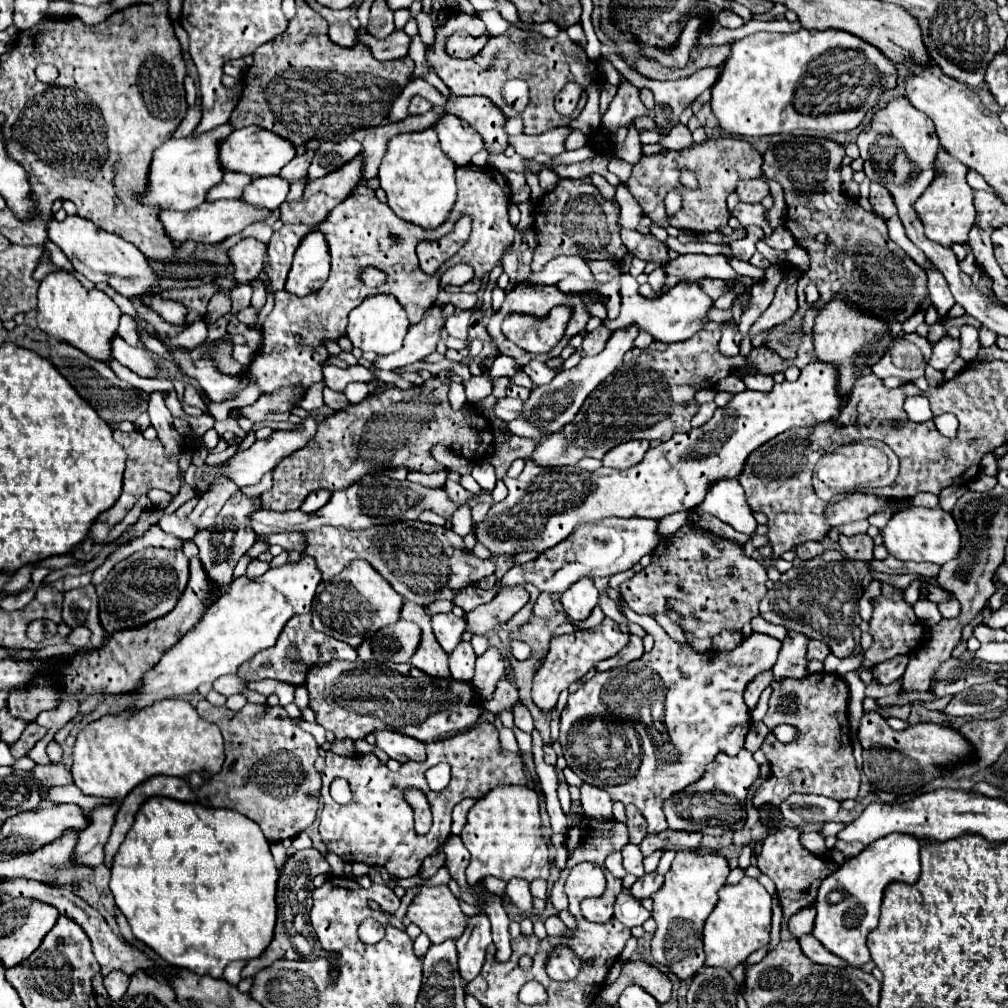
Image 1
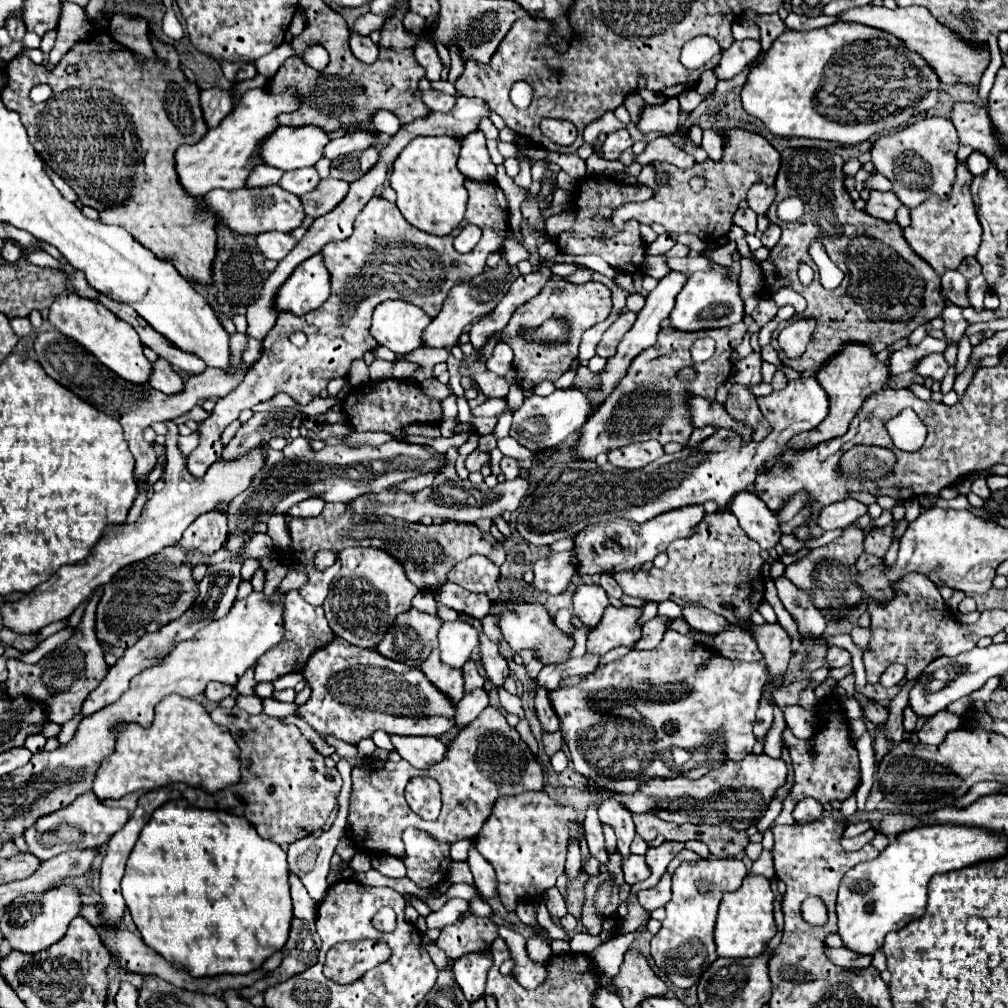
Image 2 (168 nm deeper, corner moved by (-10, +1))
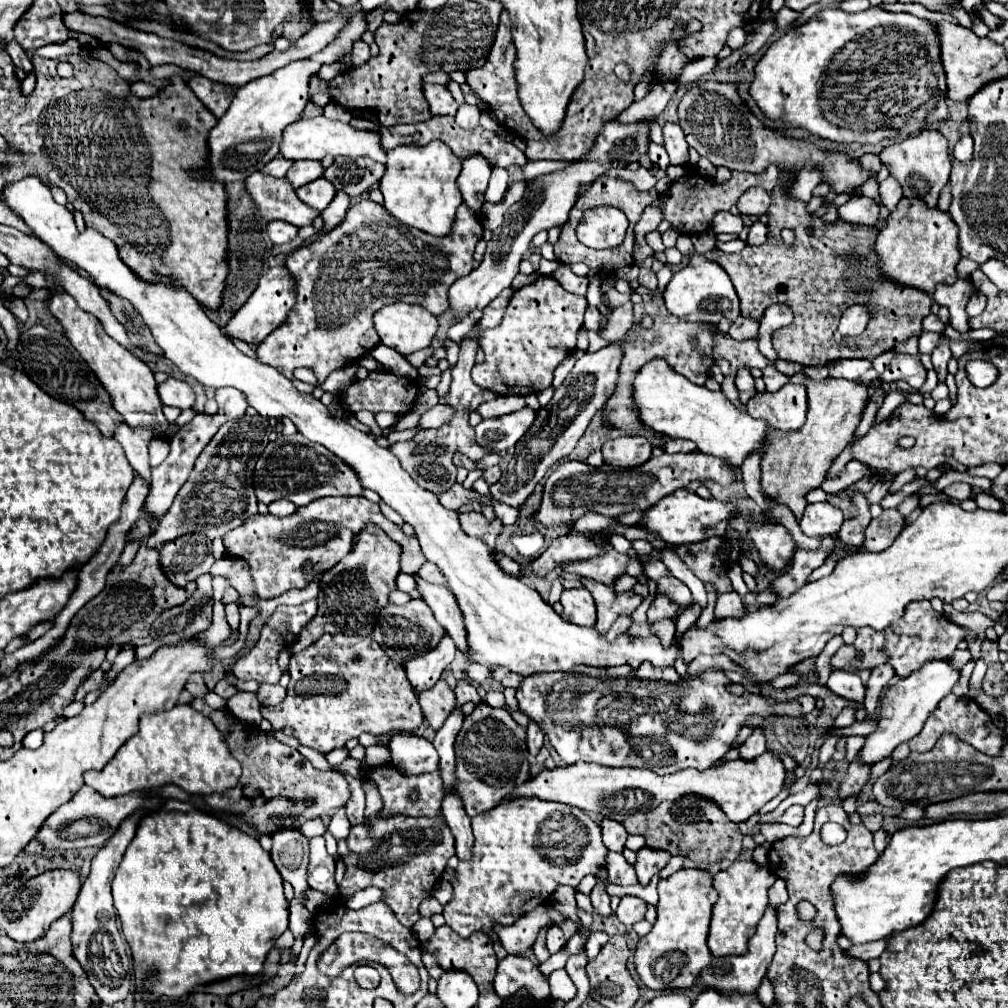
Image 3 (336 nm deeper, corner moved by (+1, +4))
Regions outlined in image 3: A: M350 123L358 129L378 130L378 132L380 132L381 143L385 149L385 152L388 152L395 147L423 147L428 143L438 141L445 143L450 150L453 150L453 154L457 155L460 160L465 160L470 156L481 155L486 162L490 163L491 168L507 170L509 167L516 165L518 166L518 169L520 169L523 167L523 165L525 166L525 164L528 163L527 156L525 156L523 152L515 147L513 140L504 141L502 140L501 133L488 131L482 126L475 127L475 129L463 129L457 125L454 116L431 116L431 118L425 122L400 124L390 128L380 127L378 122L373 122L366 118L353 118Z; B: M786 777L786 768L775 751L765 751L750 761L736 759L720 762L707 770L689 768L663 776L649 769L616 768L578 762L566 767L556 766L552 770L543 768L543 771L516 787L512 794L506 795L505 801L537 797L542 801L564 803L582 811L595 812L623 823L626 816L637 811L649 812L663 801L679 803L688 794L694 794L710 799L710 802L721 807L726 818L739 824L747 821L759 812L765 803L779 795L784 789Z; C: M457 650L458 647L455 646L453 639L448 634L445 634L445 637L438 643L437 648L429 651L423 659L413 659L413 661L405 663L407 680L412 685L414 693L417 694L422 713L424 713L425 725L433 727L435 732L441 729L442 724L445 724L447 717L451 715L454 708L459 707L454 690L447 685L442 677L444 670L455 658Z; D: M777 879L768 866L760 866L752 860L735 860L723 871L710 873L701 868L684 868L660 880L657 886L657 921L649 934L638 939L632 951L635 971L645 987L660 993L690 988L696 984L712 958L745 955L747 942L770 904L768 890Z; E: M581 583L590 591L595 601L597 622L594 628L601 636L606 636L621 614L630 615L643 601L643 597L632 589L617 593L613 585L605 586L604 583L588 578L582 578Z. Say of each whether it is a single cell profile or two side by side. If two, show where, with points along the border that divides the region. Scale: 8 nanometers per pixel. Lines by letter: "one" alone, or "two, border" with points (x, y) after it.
A: one
B: one
C: two, border (442, 677), (429, 687), (417, 694)
D: two, border (712, 873), (711, 884), (717, 894), (711, 910), (707, 931), (707, 945), (712, 957)
E: one

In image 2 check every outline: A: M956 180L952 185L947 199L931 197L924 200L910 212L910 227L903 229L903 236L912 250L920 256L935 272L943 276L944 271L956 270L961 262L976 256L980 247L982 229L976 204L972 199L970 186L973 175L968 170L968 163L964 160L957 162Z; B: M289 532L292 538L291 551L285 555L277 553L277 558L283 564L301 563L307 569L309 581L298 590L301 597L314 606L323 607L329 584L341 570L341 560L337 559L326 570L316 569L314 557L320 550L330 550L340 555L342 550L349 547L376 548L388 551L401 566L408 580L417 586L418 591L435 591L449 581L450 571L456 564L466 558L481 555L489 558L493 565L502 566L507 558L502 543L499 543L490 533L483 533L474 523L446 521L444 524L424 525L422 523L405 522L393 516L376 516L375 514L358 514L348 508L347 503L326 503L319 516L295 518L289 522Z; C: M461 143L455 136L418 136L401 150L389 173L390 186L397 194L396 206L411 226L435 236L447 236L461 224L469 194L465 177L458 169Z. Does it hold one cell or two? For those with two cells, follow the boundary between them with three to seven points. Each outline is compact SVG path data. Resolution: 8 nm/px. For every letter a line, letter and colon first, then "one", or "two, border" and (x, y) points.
A: one
B: one
C: one

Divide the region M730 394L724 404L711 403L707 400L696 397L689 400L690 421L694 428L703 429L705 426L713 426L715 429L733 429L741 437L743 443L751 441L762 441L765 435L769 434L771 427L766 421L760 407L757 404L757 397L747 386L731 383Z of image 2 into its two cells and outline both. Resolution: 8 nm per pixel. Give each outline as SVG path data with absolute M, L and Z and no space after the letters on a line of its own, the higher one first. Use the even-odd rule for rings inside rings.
M731 383L729 389L730 394L728 394L728 399L723 404L726 413L732 419L751 427L752 439L755 441L764 440L765 435L771 431L771 427L760 412L757 397L747 386L741 384Z
M696 397L689 400L690 421L694 428L703 429L705 426L713 426L715 429L733 429L741 437L743 443L752 439L751 427L732 419L726 413L723 404L707 402Z

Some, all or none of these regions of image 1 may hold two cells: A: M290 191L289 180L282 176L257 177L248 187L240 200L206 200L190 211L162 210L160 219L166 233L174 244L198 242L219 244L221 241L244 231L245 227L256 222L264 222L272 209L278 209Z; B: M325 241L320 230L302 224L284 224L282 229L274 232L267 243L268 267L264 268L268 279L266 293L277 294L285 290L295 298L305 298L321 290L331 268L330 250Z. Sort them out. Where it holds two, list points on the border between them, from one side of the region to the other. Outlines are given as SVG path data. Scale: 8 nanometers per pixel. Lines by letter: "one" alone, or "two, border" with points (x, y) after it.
A: two, border (240, 198), (255, 204), (270, 210)
B: two, border (316, 229), (294, 251), (289, 271), (286, 275), (284, 289)

